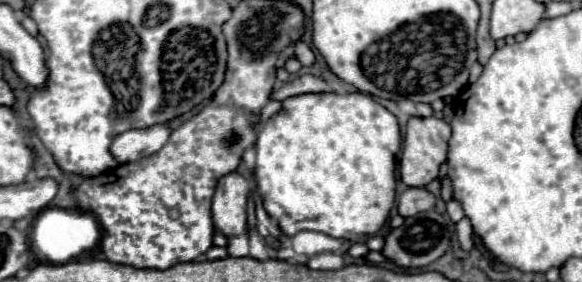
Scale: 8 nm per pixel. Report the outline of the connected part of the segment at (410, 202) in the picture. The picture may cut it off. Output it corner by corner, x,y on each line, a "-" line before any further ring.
406,189
398,199
398,213
402,217
412,217
420,211
430,211
436,199
426,189

